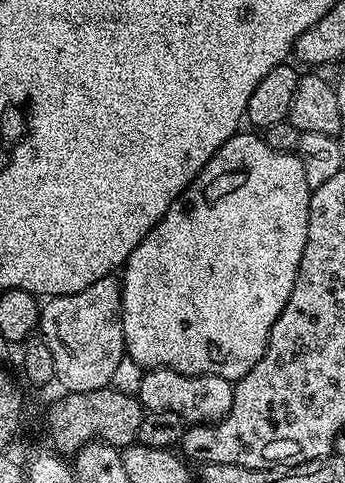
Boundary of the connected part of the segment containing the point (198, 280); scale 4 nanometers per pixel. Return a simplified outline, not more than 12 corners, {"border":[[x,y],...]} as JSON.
{"border":[[240,132],[121,267],[138,366],[232,380],[305,252],[298,153]]}

